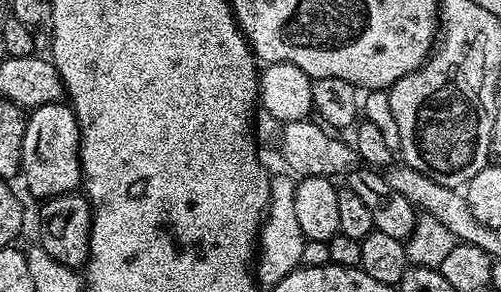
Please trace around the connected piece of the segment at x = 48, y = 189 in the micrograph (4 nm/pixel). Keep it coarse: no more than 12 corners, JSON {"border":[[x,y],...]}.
{"border":[[63,101],[27,115],[22,179],[39,200],[81,185],[80,121]]}

